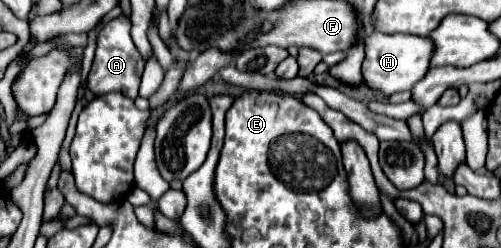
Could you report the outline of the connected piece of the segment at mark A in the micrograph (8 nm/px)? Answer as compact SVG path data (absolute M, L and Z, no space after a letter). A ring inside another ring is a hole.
M116 17L116 19L108 21L102 27L102 31L98 33L96 57L94 57L92 69L88 73L88 89L94 95L104 95L104 93L110 93L110 91L118 91L118 93L124 93L130 99L136 99L142 71L144 71L144 59L138 53L138 49L132 45L130 19L128 17Z

